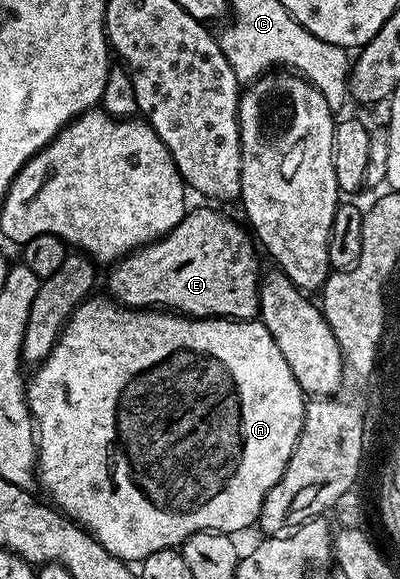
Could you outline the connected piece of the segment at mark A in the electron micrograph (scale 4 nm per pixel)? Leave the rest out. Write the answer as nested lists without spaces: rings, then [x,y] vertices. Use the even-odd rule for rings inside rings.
[[[86,297],[82,299],[81,303],[73,308],[73,314],[65,320],[65,325],[62,327],[60,335],[57,336],[57,343],[49,351],[49,356],[46,359],[40,360],[38,367],[41,368],[34,373],[33,380],[29,383],[29,388],[26,391],[24,388],[23,391],[23,399],[25,395],[26,401],[29,402],[29,411],[33,414],[34,421],[41,426],[41,444],[36,444],[35,455],[39,463],[41,459],[41,487],[50,495],[48,498],[51,500],[52,506],[84,527],[96,539],[99,545],[103,545],[103,549],[107,549],[107,553],[111,553],[116,559],[124,559],[126,561],[140,561],[146,559],[148,555],[156,551],[180,548],[187,537],[191,537],[200,531],[238,533],[237,531],[251,526],[252,523],[254,526],[260,520],[261,506],[267,497],[267,493],[285,476],[285,467],[289,464],[289,459],[293,456],[294,451],[297,450],[297,439],[301,436],[302,429],[305,428],[307,396],[302,391],[299,381],[295,377],[295,373],[291,373],[291,365],[287,363],[283,357],[283,353],[279,351],[279,345],[275,343],[275,337],[265,328],[264,323],[254,321],[253,319],[190,317],[184,313],[174,313],[169,309],[138,309],[128,305],[122,305],[112,298],[110,298],[111,300],[93,298]]]

